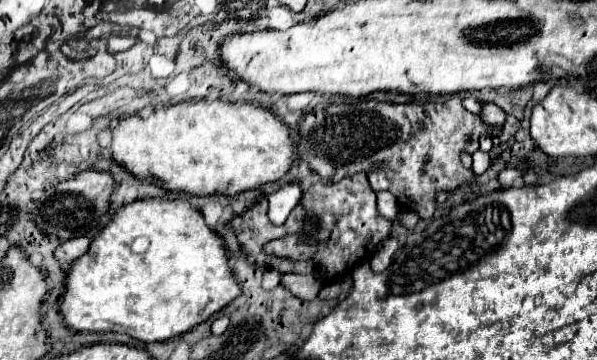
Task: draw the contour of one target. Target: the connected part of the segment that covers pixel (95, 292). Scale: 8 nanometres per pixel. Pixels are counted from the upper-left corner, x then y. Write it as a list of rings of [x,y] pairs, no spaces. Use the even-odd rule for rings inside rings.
[[[186,198],[136,200],[132,204],[122,206],[116,212],[116,216],[112,218],[112,222],[92,240],[92,246],[90,246],[88,254],[84,254],[82,258],[78,258],[72,264],[72,268],[70,268],[68,276],[66,276],[66,294],[62,294],[62,318],[76,332],[120,332],[120,334],[128,334],[128,336],[132,336],[132,338],[136,338],[140,342],[164,342],[164,340],[182,336],[188,330],[192,330],[194,326],[206,322],[212,314],[220,312],[236,296],[240,296],[240,284],[234,280],[234,274],[232,274],[232,268],[228,264],[226,254],[228,254],[228,250],[226,250],[226,244],[224,244],[222,236],[218,236],[216,232],[212,232],[206,226],[202,212],[198,208],[194,208]]]

